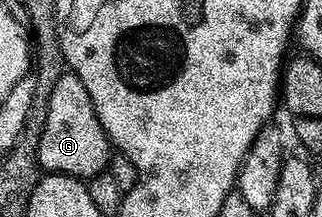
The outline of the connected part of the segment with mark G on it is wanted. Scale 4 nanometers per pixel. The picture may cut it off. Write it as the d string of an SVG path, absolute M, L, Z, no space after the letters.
M71 71L61 73L58 83L50 91L48 108L43 115L44 129L40 133L40 146L36 152L39 168L44 173L65 173L68 177L91 179L109 168L109 162L114 156L114 146L108 140L102 123L98 123L98 115L94 105L90 103L90 95L86 95L86 87L82 87L82 79Z

